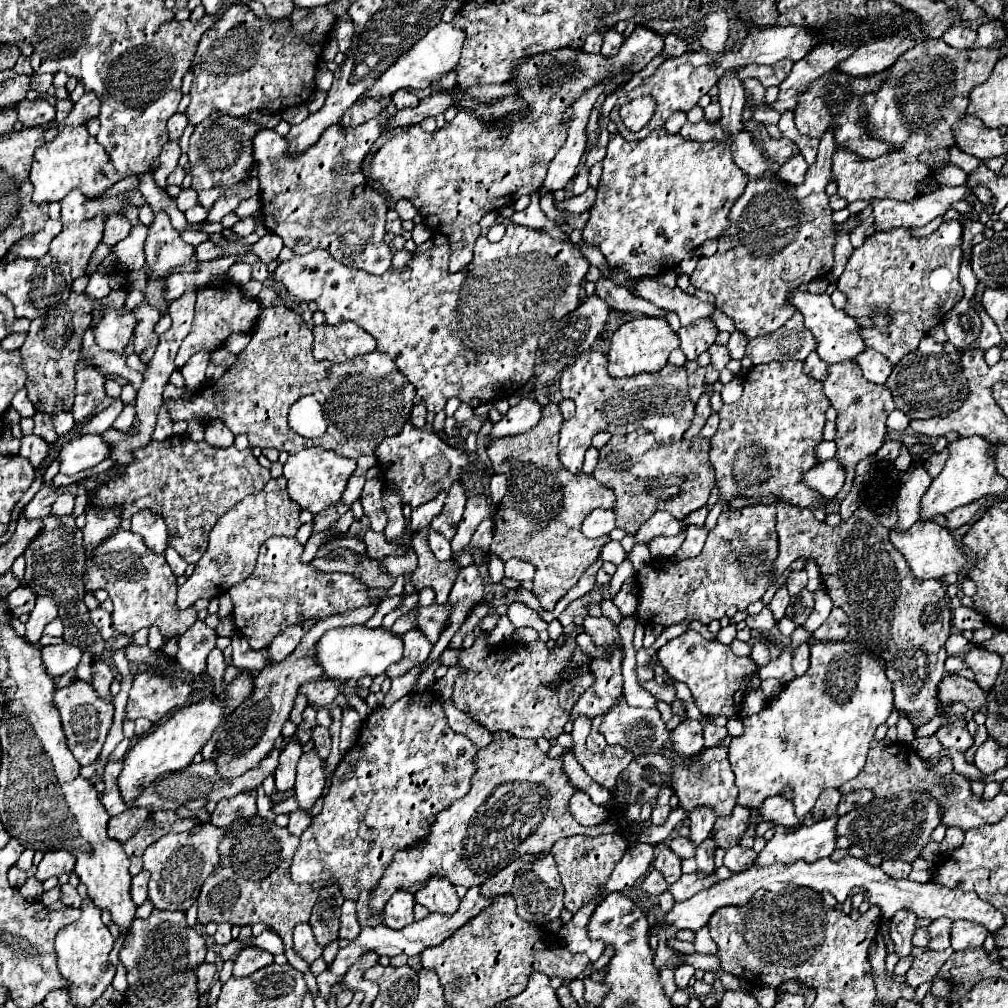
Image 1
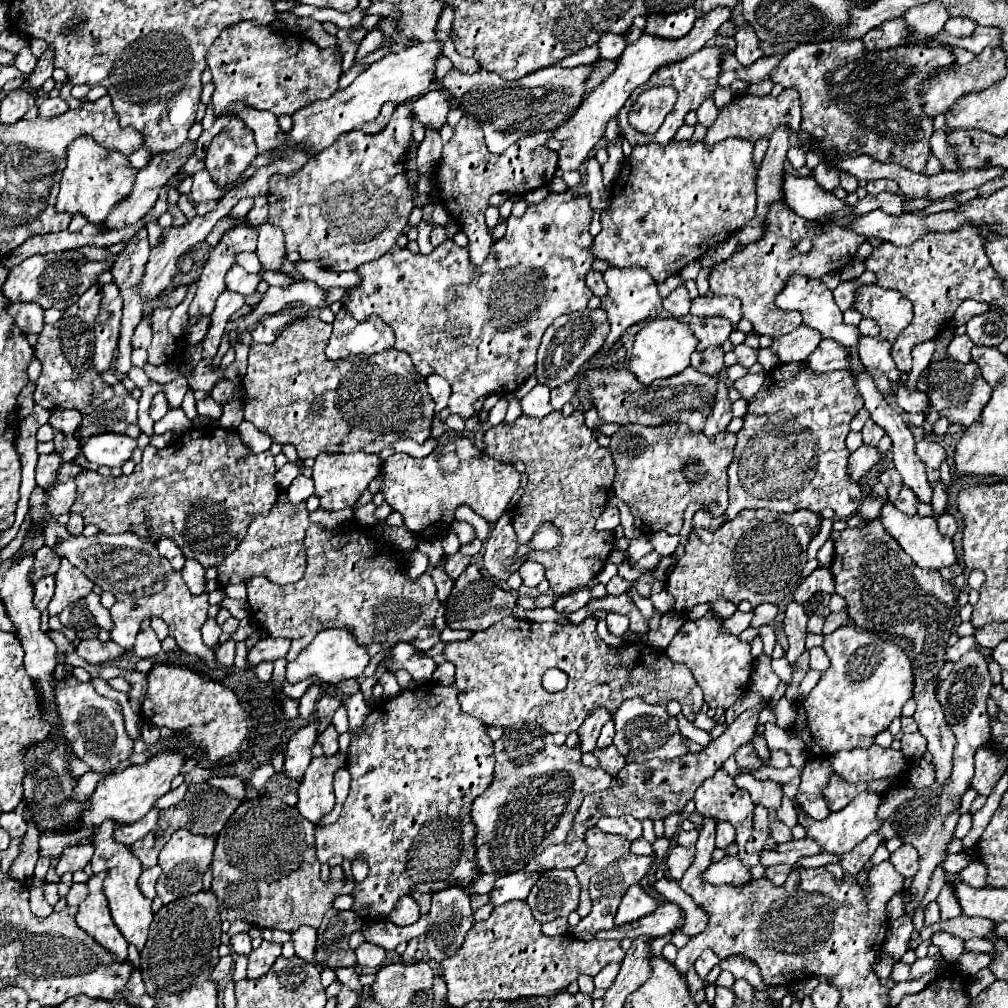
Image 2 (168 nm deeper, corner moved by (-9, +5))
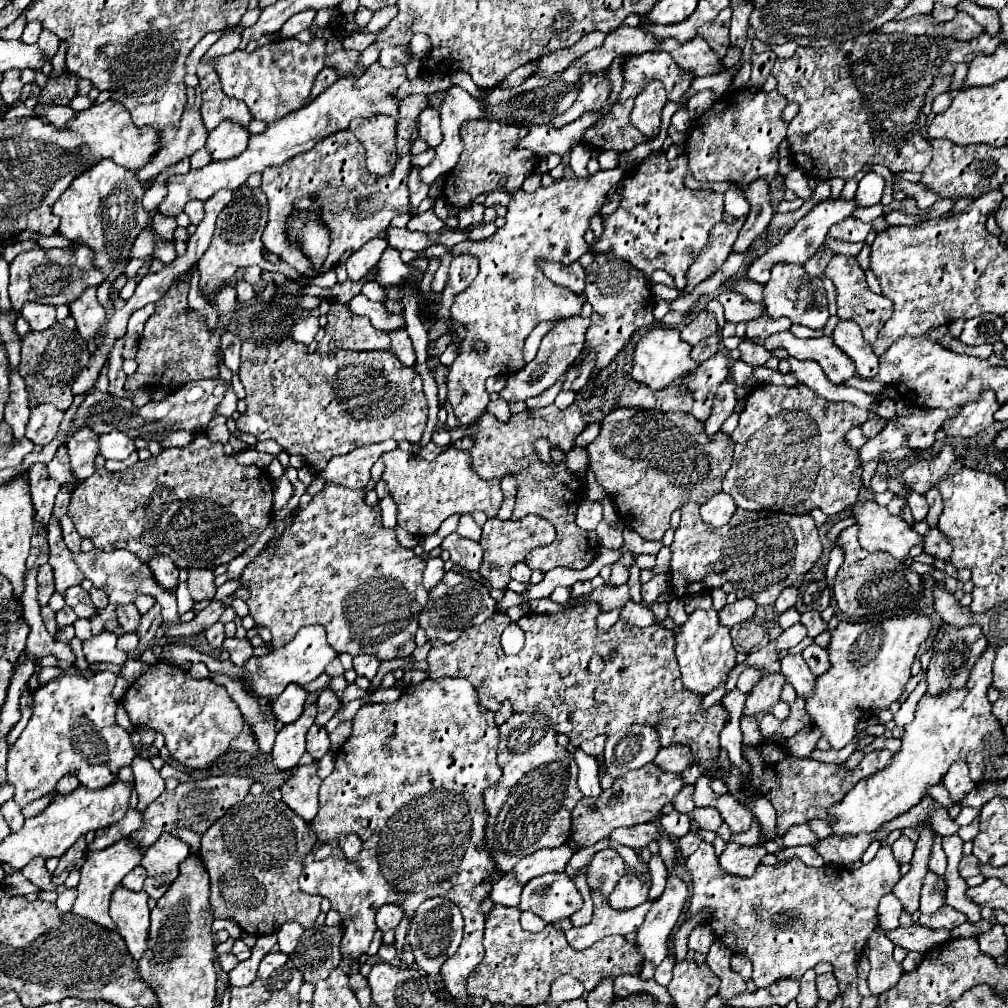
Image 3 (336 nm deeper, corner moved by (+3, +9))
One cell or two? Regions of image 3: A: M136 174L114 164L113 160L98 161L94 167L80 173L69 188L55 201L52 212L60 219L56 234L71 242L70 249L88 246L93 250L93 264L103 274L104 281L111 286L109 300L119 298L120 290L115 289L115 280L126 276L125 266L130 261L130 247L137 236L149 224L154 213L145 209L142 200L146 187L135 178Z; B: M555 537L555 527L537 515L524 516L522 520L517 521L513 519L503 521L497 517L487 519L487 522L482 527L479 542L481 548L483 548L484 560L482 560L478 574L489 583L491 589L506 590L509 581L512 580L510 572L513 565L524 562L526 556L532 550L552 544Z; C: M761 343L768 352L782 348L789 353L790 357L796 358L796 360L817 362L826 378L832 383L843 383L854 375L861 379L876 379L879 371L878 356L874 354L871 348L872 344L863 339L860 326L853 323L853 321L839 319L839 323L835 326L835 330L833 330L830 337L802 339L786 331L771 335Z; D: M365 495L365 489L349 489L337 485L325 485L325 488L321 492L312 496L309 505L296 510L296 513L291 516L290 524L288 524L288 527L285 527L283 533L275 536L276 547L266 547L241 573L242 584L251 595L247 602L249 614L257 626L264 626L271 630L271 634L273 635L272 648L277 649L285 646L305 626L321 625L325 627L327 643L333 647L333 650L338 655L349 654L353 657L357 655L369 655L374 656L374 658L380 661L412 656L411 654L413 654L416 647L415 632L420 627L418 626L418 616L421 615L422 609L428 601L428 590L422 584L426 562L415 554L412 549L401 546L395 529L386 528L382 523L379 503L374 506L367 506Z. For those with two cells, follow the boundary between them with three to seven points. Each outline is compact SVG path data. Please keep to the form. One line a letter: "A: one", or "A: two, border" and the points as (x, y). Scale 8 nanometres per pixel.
A: one
B: one
C: two, border (830, 336), (830, 339), (853, 362), (856, 374)
D: one

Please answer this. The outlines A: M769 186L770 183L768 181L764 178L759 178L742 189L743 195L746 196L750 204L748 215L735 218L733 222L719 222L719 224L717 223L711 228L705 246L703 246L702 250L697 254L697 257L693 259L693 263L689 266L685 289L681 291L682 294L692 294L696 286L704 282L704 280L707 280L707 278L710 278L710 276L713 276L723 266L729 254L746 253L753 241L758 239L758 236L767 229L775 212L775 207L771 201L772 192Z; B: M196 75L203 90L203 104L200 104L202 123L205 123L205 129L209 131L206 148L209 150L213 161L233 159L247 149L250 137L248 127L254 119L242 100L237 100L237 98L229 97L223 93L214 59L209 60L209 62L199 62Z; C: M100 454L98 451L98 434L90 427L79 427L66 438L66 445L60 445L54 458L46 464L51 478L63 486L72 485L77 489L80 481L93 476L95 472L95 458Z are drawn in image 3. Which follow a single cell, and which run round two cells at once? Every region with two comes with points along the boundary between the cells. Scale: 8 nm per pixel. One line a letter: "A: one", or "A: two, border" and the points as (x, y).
A: two, border (746, 216), (732, 244), (732, 252)
B: two, border (247, 128), (234, 119), (225, 118), (209, 131)
C: two, border (66, 445), (69, 467), (73, 477), (79, 481)

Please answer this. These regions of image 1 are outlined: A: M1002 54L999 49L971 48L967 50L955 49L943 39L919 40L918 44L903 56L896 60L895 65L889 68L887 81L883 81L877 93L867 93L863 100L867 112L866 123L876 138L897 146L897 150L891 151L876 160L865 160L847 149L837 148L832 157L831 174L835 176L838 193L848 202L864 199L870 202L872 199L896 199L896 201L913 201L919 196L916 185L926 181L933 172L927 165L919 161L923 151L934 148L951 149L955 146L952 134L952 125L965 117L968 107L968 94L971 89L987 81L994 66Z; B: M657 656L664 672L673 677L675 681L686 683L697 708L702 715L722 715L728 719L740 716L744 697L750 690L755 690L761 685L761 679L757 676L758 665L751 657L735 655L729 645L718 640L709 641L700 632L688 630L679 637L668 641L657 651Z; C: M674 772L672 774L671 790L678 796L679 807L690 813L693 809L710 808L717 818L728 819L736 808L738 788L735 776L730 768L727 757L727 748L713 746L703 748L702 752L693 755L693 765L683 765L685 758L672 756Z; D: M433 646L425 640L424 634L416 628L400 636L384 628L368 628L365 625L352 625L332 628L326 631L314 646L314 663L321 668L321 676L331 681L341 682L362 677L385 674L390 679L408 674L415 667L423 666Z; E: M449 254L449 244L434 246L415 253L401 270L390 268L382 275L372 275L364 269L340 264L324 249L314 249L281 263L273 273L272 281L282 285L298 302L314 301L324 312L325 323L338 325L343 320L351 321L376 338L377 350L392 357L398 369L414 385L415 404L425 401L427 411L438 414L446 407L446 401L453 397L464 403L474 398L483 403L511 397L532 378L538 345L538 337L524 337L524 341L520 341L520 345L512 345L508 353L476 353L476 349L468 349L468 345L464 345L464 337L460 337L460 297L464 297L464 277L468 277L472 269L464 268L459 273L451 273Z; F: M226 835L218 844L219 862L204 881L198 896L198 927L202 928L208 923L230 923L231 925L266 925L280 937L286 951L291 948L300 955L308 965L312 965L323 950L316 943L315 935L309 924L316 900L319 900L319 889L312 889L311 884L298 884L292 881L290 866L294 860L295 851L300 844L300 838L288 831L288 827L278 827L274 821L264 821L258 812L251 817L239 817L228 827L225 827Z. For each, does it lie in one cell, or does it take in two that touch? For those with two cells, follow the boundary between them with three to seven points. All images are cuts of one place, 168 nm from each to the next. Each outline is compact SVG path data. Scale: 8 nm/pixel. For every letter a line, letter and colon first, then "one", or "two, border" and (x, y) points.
A: one
B: one
C: one
D: two, border (401, 636), (401, 656), (385, 673)
E: one
F: two, border (308, 922), (300, 922), (293, 929), (293, 947)

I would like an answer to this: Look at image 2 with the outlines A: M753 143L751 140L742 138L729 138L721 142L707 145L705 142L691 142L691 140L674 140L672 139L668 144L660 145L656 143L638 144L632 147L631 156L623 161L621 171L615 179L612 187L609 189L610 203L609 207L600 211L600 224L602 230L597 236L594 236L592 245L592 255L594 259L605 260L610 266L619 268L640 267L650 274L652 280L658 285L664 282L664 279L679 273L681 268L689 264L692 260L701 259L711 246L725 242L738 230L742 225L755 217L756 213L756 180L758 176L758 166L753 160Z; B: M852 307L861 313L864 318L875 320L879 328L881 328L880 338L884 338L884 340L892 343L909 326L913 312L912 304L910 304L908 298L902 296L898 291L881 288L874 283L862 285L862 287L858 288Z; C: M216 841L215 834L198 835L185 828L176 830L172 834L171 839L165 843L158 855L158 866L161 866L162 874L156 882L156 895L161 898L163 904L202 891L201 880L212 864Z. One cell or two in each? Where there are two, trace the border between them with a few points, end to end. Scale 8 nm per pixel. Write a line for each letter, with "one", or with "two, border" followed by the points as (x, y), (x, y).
A: one
B: one
C: one

